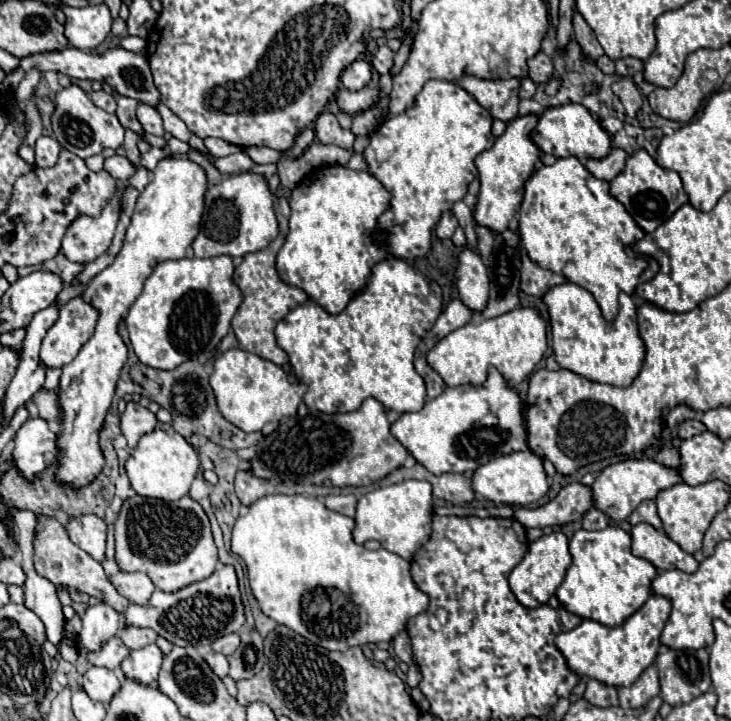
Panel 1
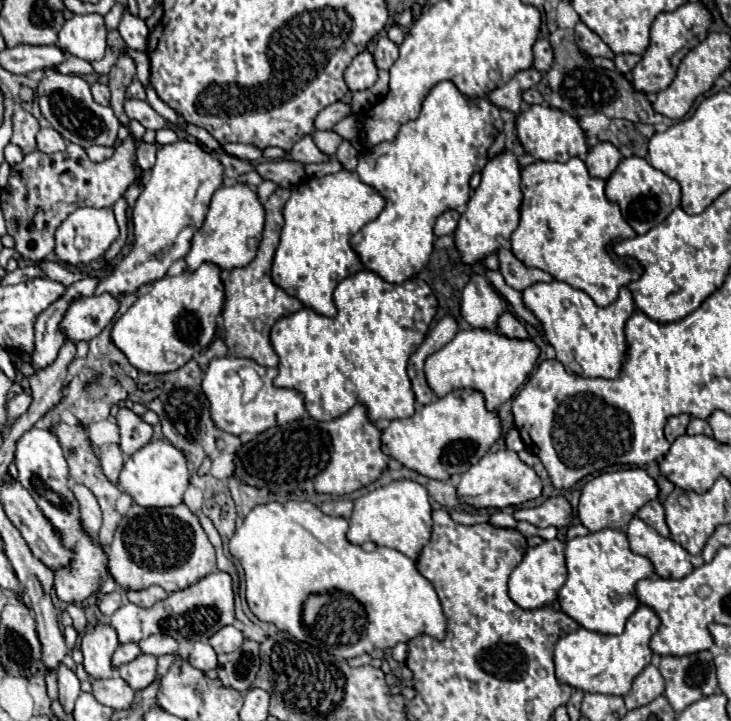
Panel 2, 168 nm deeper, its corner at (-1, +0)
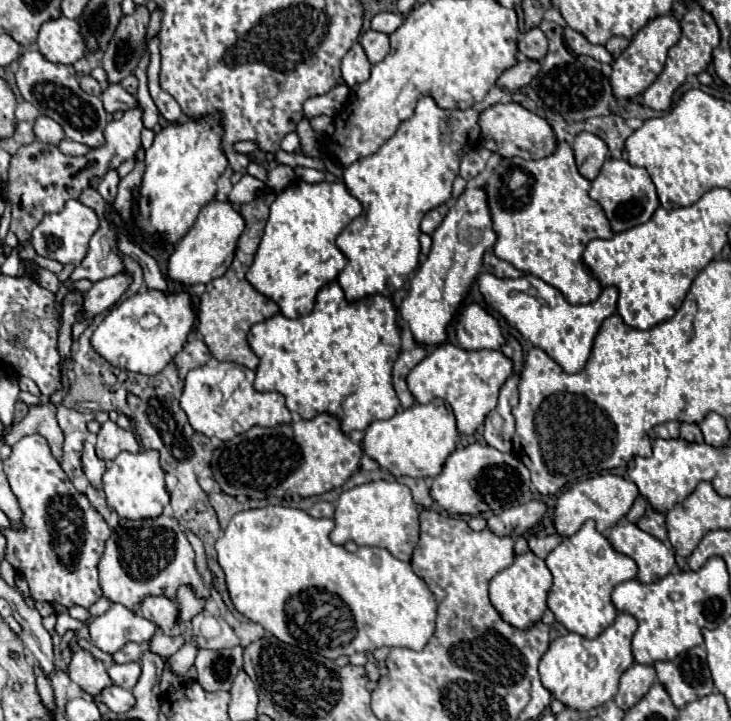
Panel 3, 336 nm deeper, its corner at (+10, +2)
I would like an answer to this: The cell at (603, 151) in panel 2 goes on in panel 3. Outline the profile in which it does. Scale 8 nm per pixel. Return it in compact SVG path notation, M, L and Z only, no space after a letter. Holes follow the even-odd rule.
M589 132L577 134L575 144L573 144L573 152L575 152L577 168L579 168L579 172L581 172L587 180L597 178L597 174L601 172L603 162L605 162L607 156L609 156L607 144L605 144L599 136L589 134Z

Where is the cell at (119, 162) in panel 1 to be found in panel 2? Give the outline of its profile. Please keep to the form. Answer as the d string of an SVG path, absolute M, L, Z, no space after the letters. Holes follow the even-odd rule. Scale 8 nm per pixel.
M88 146L88 148L86 148L88 158L94 160L94 162L106 160L108 156L112 156L112 152L114 152L114 148L106 148L106 146Z

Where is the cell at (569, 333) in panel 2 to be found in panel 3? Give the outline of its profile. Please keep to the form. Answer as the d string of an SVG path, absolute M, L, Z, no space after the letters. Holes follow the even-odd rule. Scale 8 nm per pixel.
M481 272L477 282L485 302L491 304L513 328L517 328L525 340L545 350L567 374L577 374L585 368L601 322L617 312L619 290L615 286L603 288L601 296L591 304L569 304L557 288L549 286L533 274L511 280Z

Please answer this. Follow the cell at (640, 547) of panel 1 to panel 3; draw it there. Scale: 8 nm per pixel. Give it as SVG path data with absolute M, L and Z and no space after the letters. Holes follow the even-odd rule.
M623 520L615 524L607 538L617 552L637 562L637 578L645 584L665 578L675 566L675 552L661 540L639 530L633 522Z

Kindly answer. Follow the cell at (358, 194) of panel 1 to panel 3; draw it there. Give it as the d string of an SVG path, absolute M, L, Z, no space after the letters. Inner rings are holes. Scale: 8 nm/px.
M295 180L271 204L265 234L261 238L255 260L247 272L247 280L267 298L275 300L281 314L301 318L313 312L313 302L321 286L337 280L347 258L335 244L335 238L347 224L361 214L363 206L349 194L343 182L309 184Z

